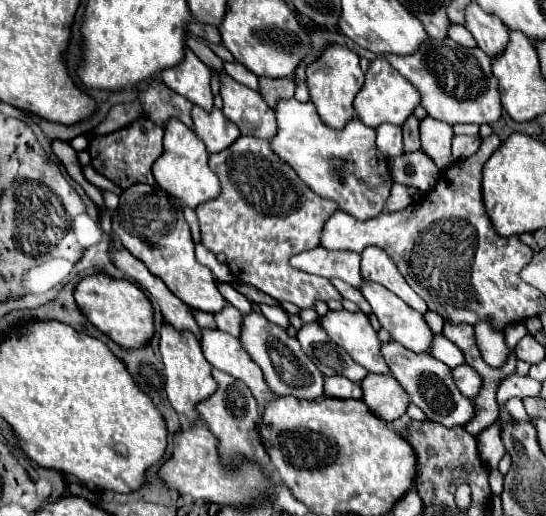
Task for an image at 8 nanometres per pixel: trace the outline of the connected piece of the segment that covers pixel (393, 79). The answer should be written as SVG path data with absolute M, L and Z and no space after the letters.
M378 56L378 58L370 64L370 68L368 68L368 72L366 72L366 84L364 84L364 88L360 90L360 94L358 94L356 100L354 100L354 108L356 108L358 118L360 118L364 124L368 124L370 128L378 128L378 126L384 124L384 122L404 124L404 122L412 116L412 112L414 112L414 108L416 108L418 104L420 104L420 94L418 94L418 90L416 90L398 70L394 70L394 68L388 64L388 60L382 58L382 56Z

